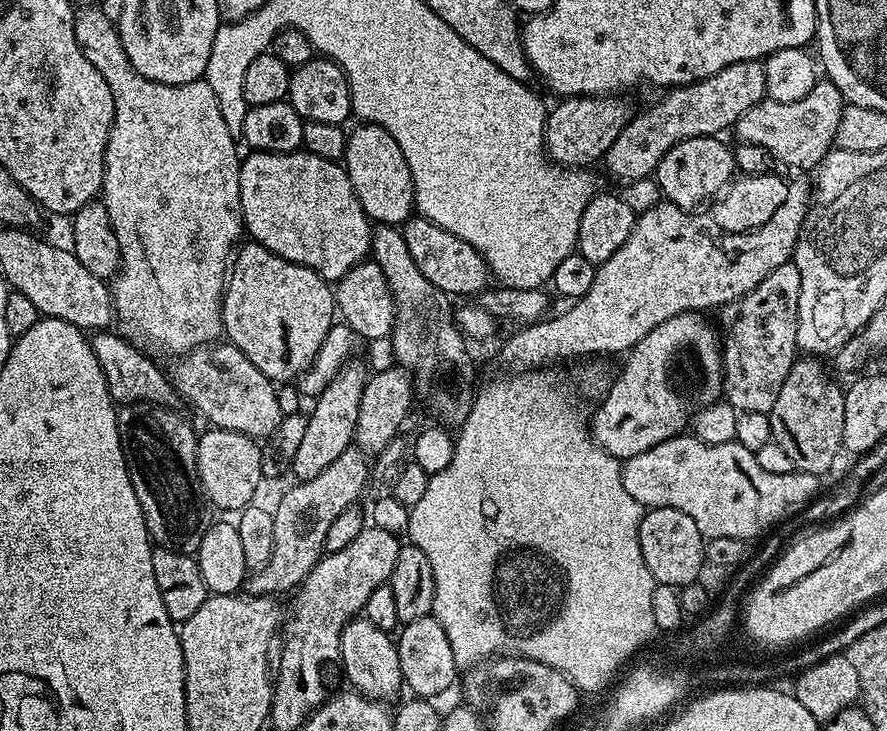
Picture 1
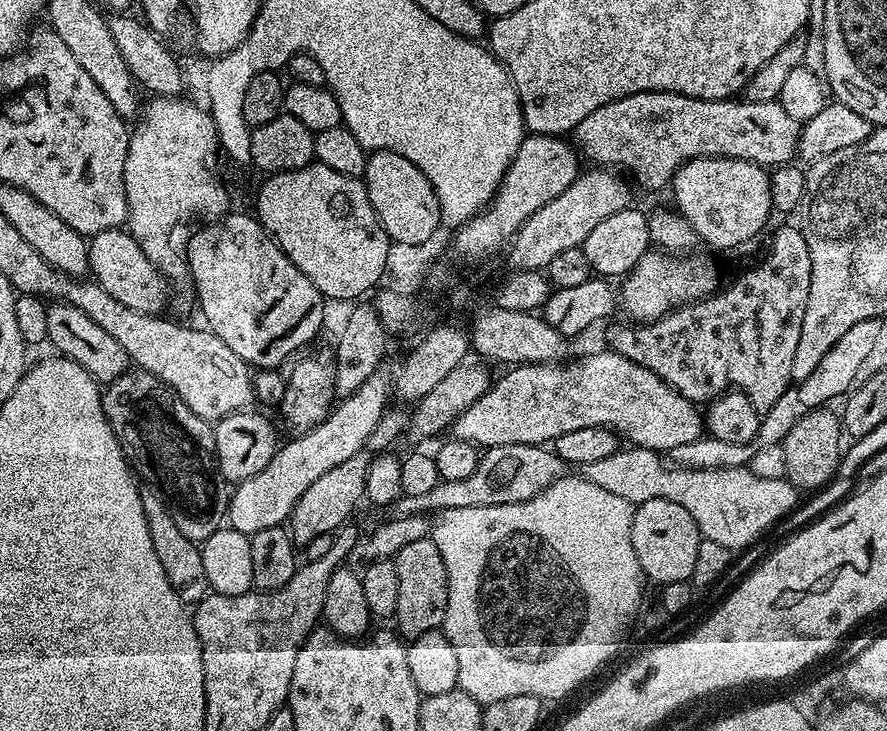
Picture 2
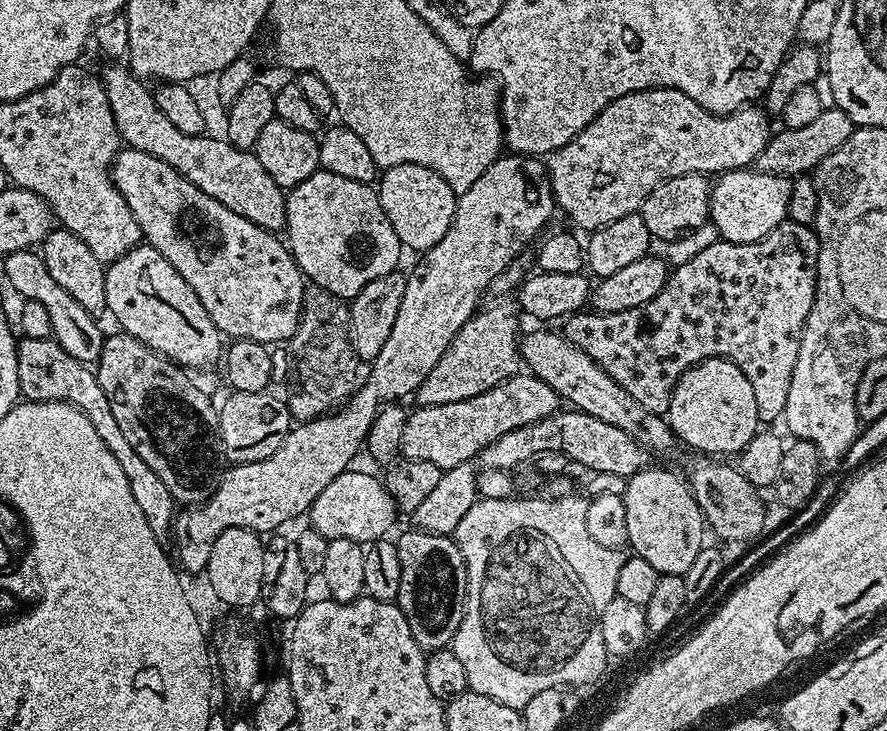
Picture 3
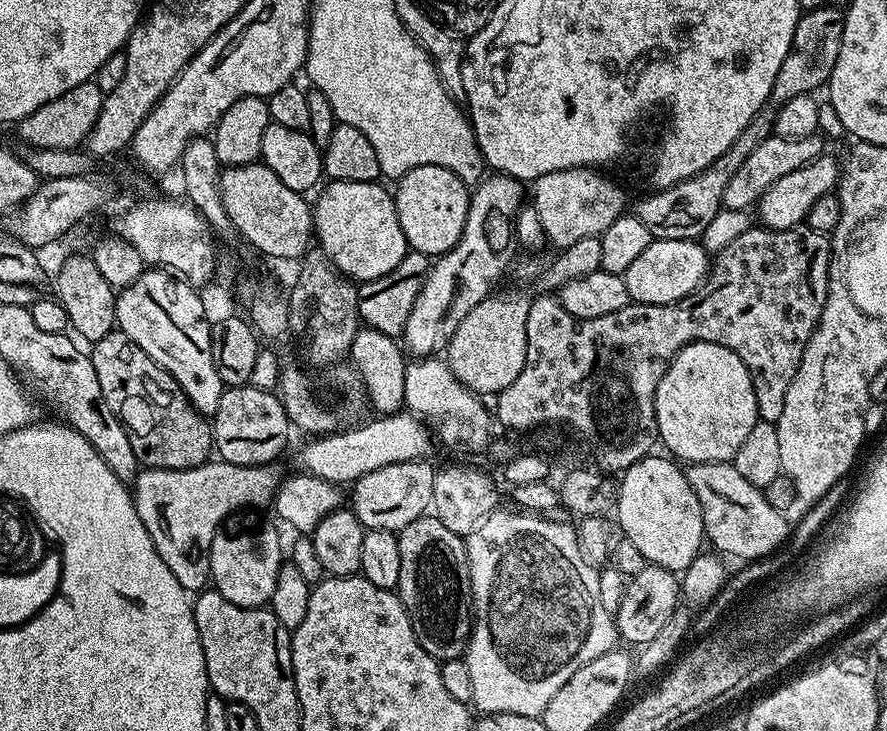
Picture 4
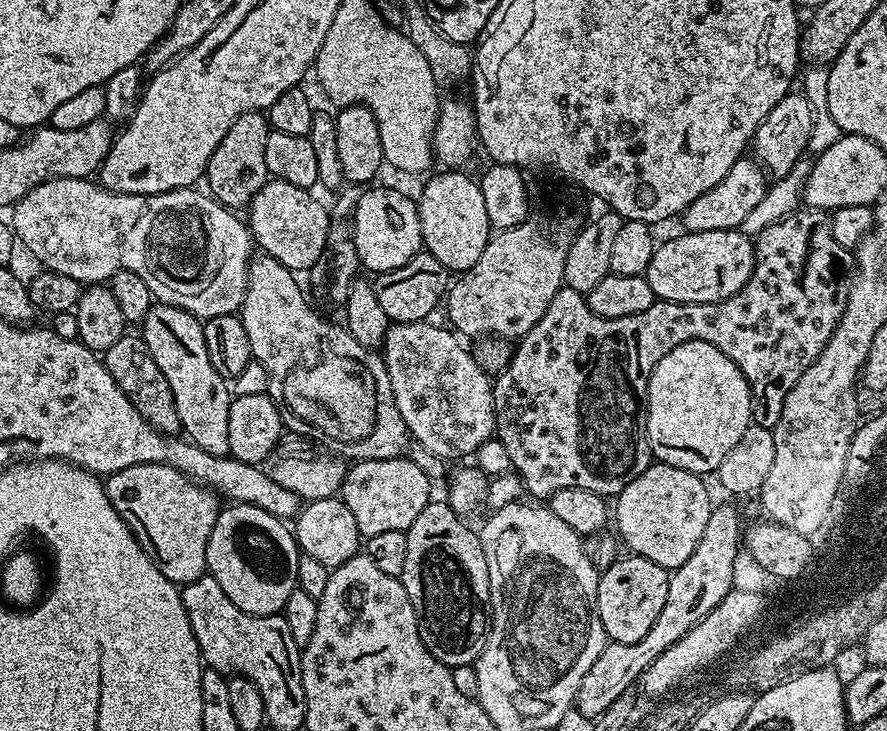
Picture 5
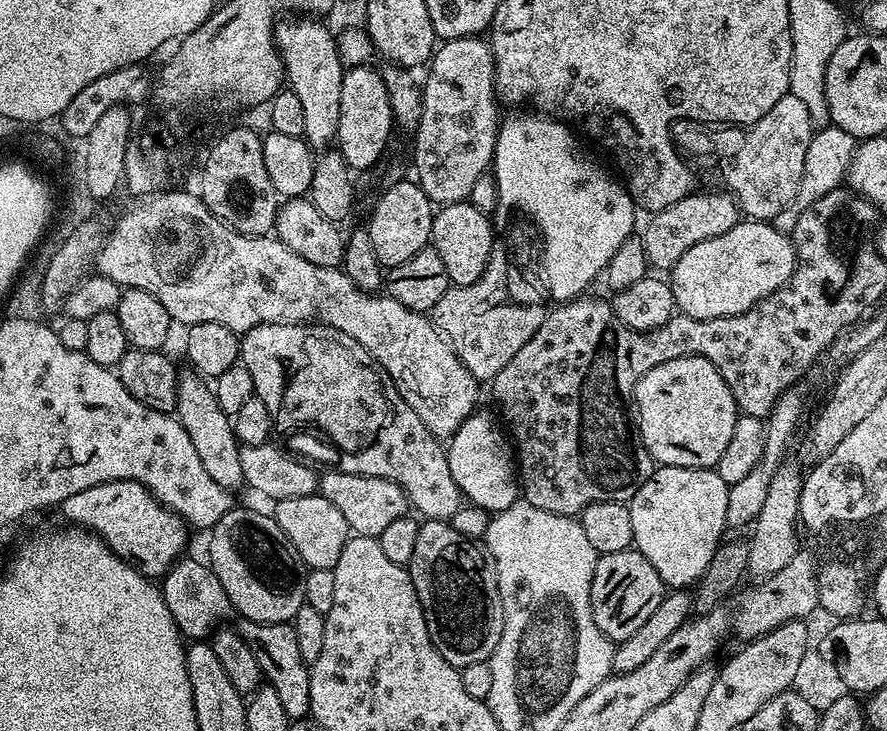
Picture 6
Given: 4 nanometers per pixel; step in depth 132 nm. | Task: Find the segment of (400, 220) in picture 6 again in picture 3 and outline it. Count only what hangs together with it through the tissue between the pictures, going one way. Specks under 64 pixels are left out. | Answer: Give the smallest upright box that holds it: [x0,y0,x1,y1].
[283,170,401,302]

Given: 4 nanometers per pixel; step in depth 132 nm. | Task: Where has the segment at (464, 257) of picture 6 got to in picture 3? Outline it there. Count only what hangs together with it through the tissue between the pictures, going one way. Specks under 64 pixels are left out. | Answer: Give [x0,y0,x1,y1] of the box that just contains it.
[378,164,458,254]

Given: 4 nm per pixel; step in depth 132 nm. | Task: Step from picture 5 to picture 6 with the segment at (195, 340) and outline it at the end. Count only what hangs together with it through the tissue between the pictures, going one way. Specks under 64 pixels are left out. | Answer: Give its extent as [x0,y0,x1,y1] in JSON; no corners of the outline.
[176,375,244,490]

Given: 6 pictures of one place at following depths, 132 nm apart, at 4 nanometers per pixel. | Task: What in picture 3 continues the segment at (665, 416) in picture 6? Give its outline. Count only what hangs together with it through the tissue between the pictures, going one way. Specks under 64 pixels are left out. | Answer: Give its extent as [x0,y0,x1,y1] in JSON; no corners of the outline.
[666,356,761,454]

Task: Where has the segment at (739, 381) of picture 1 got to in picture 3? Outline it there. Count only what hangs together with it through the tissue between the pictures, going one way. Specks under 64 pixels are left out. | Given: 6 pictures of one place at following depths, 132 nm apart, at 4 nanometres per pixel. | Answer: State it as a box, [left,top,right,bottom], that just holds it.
[562,219,819,426]

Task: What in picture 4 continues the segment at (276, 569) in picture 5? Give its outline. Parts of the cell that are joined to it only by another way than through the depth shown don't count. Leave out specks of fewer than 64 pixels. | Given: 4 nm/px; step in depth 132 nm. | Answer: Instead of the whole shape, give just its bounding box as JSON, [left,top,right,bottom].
[206,510,286,608]

